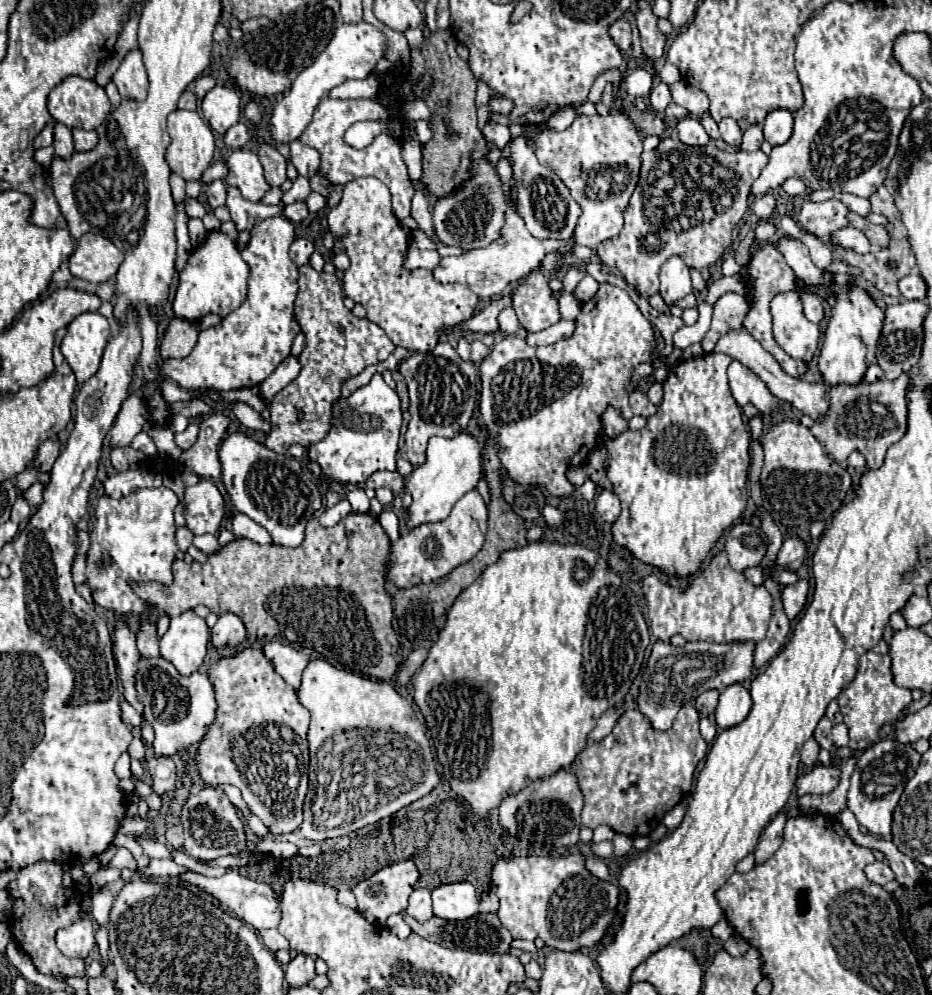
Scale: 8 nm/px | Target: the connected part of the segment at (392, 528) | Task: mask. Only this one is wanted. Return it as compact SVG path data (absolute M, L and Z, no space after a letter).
M384 510L379 516L378 521L385 529L384 532L388 534L390 542L398 540L400 537L399 533L399 520L394 512L391 510Z

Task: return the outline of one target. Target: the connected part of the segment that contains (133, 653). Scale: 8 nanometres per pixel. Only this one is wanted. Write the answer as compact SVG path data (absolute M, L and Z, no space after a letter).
M118 620L118 624L116 624L114 658L116 658L118 668L120 668L126 702L132 704L138 714L144 714L144 706L142 706L142 702L138 698L138 692L134 688L136 672L138 672L138 660L140 660L138 648L136 648L136 634L124 620Z

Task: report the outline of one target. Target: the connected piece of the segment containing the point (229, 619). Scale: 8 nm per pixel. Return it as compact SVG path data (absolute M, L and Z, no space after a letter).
M222 614L212 628L212 646L214 648L238 648L246 640L246 630L242 620L236 614Z

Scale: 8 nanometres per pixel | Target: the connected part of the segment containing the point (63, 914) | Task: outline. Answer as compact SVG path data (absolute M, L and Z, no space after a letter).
M38 862L20 870L18 878L6 886L12 898L12 910L8 924L12 928L14 940L20 948L30 956L32 964L38 972L52 976L52 978L70 978L70 976L84 976L86 962L82 958L68 958L56 948L56 932L64 926L74 924L76 920L84 918L86 912L82 910L82 894L76 888L66 888L62 884L62 868L58 862Z

